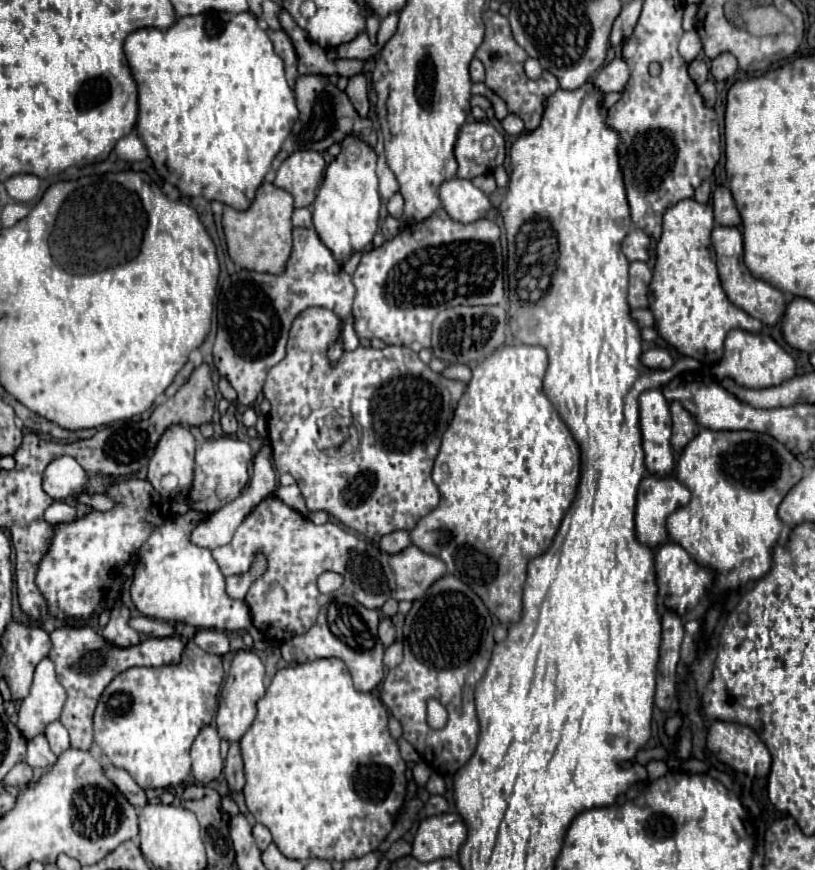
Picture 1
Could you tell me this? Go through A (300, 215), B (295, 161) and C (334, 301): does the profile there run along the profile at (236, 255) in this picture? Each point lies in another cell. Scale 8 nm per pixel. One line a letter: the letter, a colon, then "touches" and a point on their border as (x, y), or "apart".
A: touches (291, 218)
B: touches (286, 191)
C: touches (268, 272)

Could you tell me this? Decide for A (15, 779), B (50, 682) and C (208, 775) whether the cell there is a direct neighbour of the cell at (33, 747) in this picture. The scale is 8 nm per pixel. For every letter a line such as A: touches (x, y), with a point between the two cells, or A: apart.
A: touches (28, 765)
B: touches (35, 735)
C: apart

